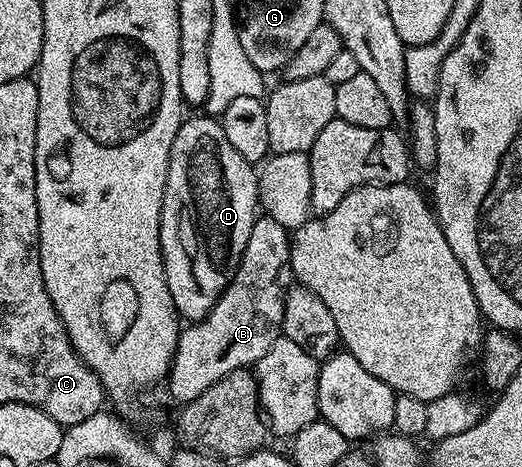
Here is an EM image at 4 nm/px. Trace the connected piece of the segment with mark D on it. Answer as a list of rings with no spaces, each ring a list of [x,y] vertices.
[[[186,118],[179,133],[175,133],[161,210],[161,256],[165,262],[167,289],[171,289],[171,301],[175,301],[178,316],[185,321],[202,319],[215,301],[219,301],[237,271],[243,249],[247,249],[247,237],[251,237],[251,225],[259,214],[258,172],[254,164],[235,153],[216,118],[204,118]]]

